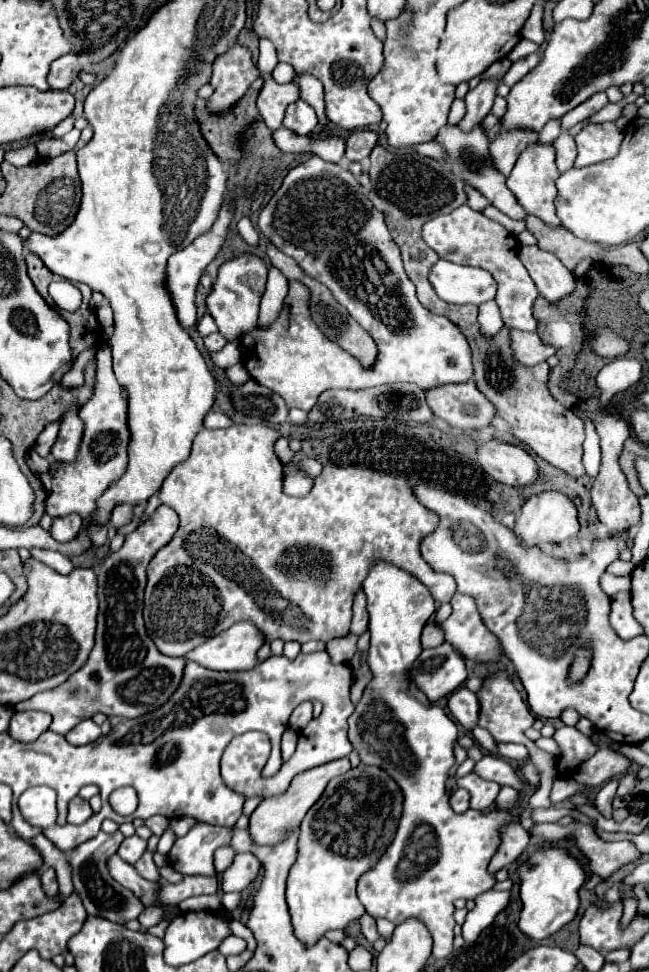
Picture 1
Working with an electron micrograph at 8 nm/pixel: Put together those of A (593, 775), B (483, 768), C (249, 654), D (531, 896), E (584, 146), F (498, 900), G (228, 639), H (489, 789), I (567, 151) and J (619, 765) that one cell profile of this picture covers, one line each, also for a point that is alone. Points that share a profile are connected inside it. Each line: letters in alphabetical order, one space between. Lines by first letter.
A J
B
C G
D
E
F
H
I

